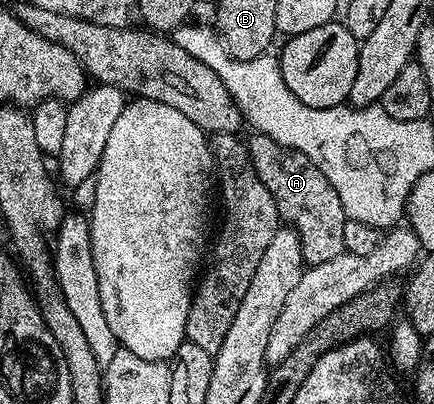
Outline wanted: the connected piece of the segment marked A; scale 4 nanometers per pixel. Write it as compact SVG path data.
M254 133L251 136L248 146L256 177L260 177L260 181L264 181L264 189L272 193L279 220L300 237L303 264L315 267L343 255L346 251L344 225L347 218L344 205L340 205L340 197L336 197L336 189L332 189L328 177L324 177L324 173L320 173L320 169L316 169L304 153L282 147L267 135Z

